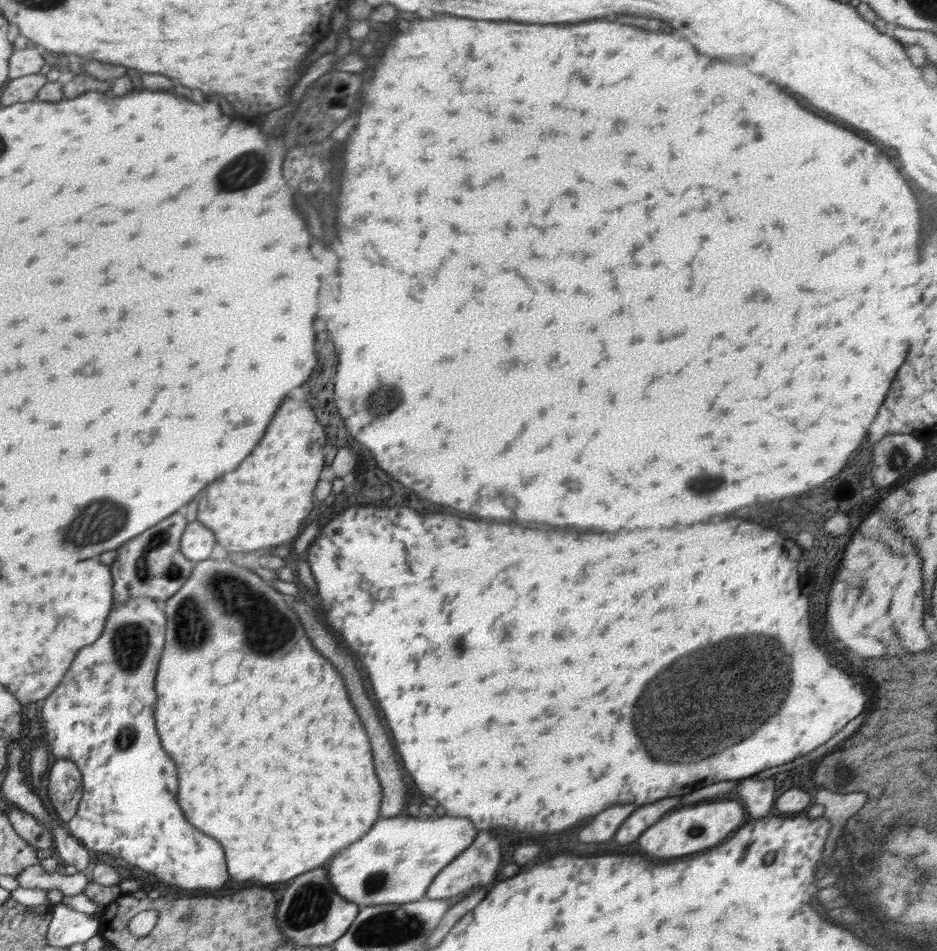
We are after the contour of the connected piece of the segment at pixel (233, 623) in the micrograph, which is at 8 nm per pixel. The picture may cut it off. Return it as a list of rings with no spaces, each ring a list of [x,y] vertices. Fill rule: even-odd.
[[[204,560],[195,564],[194,570],[190,576],[184,581],[184,584],[178,589],[178,592],[171,596],[170,599],[163,604],[164,612],[167,615],[166,632],[168,632],[168,652],[164,652],[164,664],[160,664],[160,680],[156,680],[156,688],[160,688],[160,708],[156,708],[156,720],[160,720],[160,736],[164,736],[164,748],[168,748],[168,752],[172,752],[172,760],[178,768],[178,780],[180,780],[180,792],[178,792],[178,804],[184,810],[186,820],[202,830],[204,834],[212,836],[214,840],[218,840],[224,846],[226,852],[227,871],[232,880],[238,883],[245,883],[248,880],[257,879],[264,884],[272,884],[272,882],[284,882],[284,880],[292,880],[302,872],[314,870],[318,866],[322,866],[326,860],[330,860],[336,852],[340,852],[342,848],[350,846],[352,842],[360,840],[366,832],[368,832],[374,823],[380,818],[379,810],[383,792],[380,792],[380,782],[376,778],[374,772],[374,764],[372,764],[372,752],[370,752],[370,742],[368,736],[362,728],[362,722],[358,718],[358,714],[354,712],[344,682],[340,678],[340,674],[334,670],[334,666],[322,658],[312,644],[308,642],[308,638],[302,638],[304,648],[302,650],[292,650],[290,652],[276,652],[270,654],[278,648],[282,648],[284,644],[288,644],[294,638],[294,632],[301,627],[298,615],[291,609],[291,603],[288,603],[289,597],[282,592],[278,592],[272,588],[268,582],[264,584],[264,580],[260,576],[256,576],[254,571],[246,570],[248,566],[236,566],[230,560]],[[212,628],[216,628],[220,632],[220,640],[222,646],[226,642],[226,646],[236,644],[232,650],[240,650],[240,652],[258,652],[258,654],[246,654],[242,664],[244,666],[240,670],[240,674],[230,676],[228,682],[226,680],[214,680],[214,666],[216,662],[226,662],[222,660],[224,654],[220,654],[220,650],[214,646],[214,638],[212,638]],[[202,648],[214,648],[216,658],[204,658],[202,660]]]

